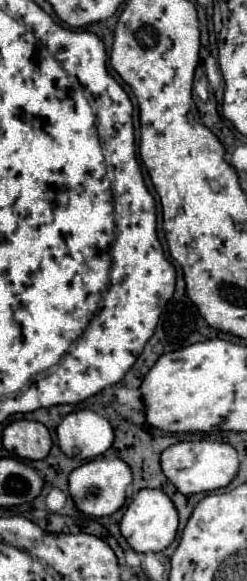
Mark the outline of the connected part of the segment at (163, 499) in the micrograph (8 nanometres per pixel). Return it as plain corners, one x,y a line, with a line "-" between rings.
142,489
126,507
124,517
120,521
120,533
128,541
128,545
138,553
156,553
166,549
178,529
178,513
164,491
158,489

